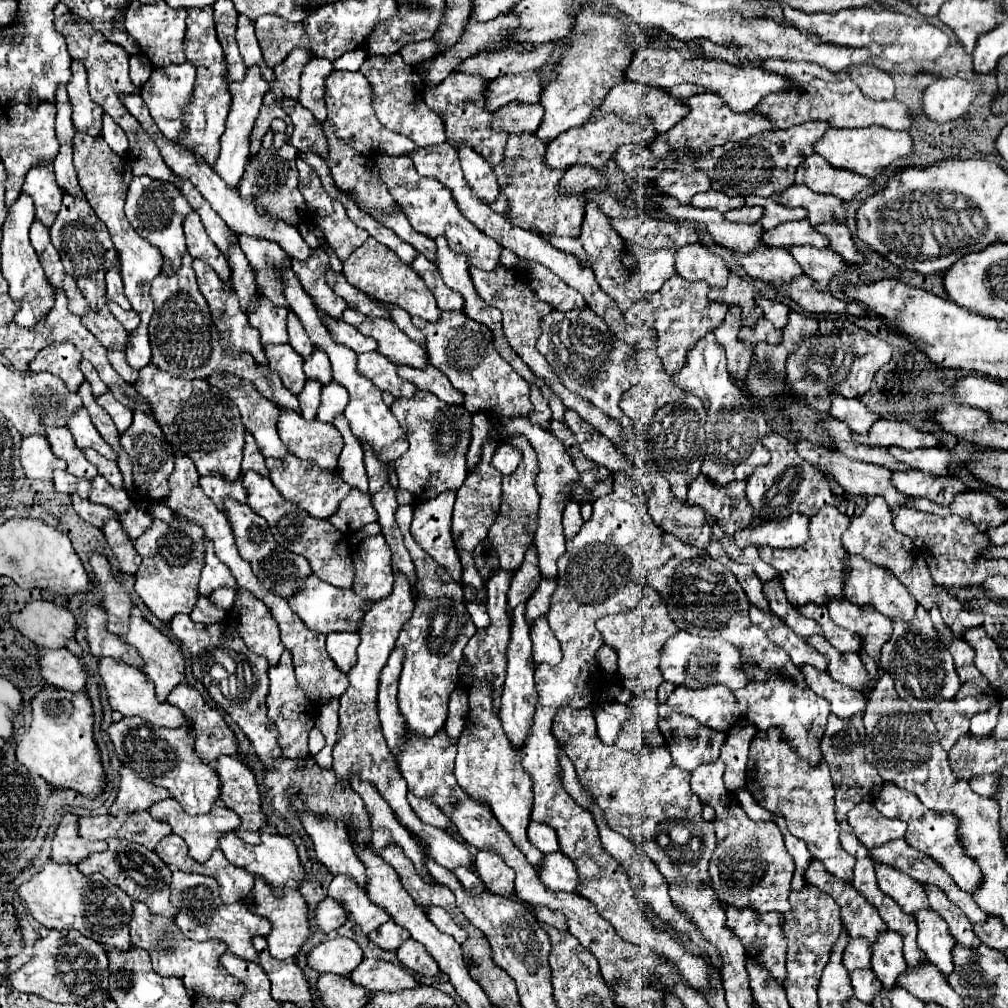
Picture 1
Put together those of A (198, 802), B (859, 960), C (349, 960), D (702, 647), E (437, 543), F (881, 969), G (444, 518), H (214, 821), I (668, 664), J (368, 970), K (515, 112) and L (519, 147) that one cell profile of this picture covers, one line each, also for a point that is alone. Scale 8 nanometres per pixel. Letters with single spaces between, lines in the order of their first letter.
A
B
C
D I
E G
F
H
J
K
L

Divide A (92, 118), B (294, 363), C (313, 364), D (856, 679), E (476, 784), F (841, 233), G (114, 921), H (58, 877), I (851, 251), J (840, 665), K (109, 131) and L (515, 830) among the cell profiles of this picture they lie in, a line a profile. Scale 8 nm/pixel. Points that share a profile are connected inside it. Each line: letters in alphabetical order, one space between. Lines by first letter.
A
B
C
D J
E L
F I
G H
K

